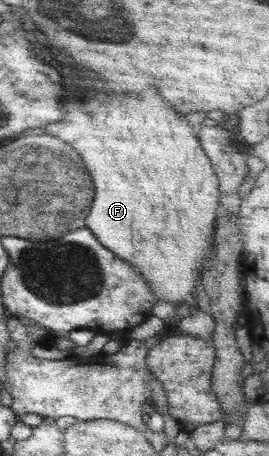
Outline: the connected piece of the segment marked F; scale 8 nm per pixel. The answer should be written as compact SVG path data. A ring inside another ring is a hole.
M46 42L40 44L54 56L58 70L62 72L66 94L66 118L44 126L44 134L61 140L80 154L80 158L84 158L82 164L92 178L93 197L84 219L85 227L106 250L124 258L124 262L141 274L154 298L174 305L189 304L196 309L195 288L201 282L207 258L213 252L212 222L218 208L217 178L196 140L197 136L178 120L178 114L152 88L142 90L138 96L130 96L128 102L106 98L100 92L102 82L96 76L76 68L74 62L68 62L64 54L48 48ZM86 114L90 114L92 120L88 120Z

